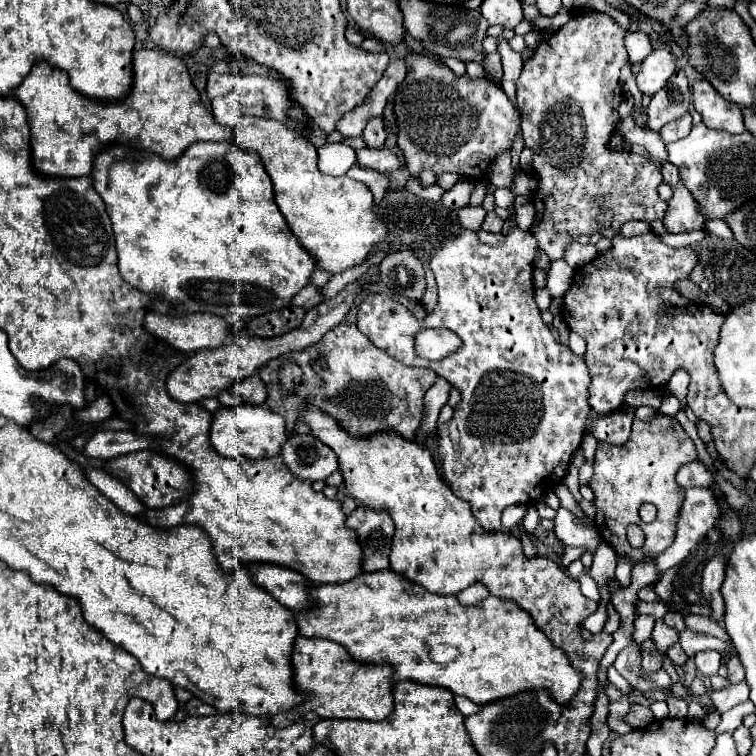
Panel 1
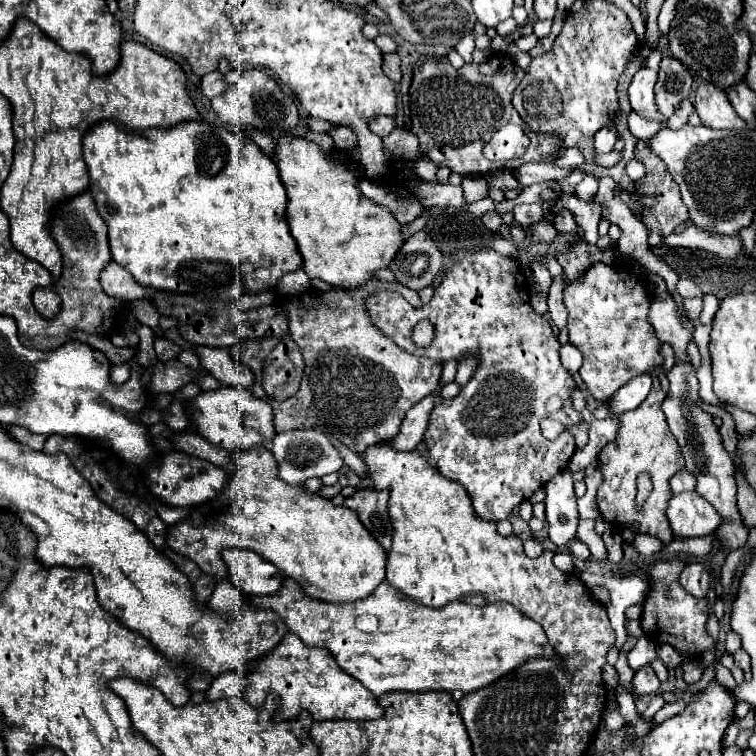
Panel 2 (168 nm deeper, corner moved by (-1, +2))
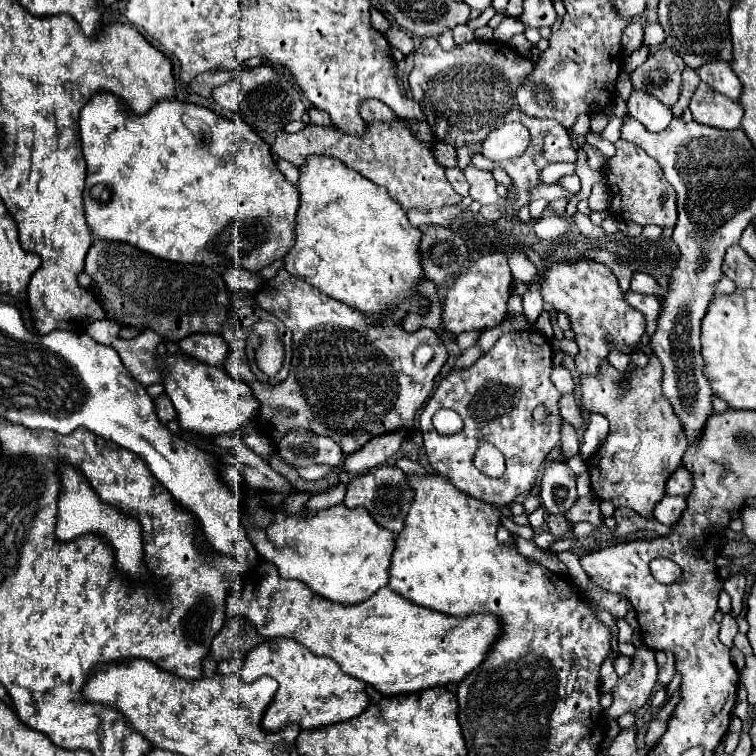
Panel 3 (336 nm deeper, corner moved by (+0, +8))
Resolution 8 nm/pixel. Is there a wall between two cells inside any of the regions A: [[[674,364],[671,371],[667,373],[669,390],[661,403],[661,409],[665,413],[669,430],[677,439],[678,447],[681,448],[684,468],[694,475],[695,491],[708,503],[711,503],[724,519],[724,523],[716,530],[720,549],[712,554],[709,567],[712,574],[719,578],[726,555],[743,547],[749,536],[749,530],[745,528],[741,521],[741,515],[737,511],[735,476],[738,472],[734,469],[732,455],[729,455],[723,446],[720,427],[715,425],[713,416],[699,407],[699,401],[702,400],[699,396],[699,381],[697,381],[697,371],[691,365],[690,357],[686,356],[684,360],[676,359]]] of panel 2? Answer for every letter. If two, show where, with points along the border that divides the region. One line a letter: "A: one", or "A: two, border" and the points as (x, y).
A: one

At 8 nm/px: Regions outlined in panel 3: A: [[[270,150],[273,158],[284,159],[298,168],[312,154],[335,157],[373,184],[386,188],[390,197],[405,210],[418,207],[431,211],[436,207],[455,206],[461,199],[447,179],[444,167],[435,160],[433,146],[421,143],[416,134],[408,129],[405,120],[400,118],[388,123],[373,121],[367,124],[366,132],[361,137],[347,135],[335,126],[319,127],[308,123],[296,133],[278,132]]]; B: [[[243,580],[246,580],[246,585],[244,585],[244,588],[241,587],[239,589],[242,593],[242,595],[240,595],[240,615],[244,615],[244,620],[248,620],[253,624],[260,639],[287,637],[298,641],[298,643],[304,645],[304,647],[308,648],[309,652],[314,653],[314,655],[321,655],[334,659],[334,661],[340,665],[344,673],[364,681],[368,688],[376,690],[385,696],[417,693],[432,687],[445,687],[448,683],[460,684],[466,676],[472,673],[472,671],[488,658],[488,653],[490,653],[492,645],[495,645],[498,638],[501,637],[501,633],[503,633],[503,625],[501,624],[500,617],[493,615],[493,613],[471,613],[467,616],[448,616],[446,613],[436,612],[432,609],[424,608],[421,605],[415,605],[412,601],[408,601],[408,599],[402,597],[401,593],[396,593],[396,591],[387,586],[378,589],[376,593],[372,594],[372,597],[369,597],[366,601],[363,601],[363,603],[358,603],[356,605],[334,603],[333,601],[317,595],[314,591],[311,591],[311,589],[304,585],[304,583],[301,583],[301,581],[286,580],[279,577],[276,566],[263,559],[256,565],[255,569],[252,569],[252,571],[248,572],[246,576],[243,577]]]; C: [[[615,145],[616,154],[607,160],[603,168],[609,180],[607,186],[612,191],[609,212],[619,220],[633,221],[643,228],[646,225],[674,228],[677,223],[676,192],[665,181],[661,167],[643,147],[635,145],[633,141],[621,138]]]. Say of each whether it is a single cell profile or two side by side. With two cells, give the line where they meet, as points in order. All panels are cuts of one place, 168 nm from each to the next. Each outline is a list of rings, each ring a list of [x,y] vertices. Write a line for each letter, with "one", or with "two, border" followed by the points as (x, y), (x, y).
A: one
B: one
C: one

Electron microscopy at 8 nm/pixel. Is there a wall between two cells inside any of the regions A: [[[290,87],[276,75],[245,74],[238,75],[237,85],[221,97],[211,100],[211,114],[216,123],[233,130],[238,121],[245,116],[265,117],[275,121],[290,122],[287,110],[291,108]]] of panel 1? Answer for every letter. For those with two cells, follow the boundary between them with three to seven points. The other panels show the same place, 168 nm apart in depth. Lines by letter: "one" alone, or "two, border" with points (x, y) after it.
A: one

